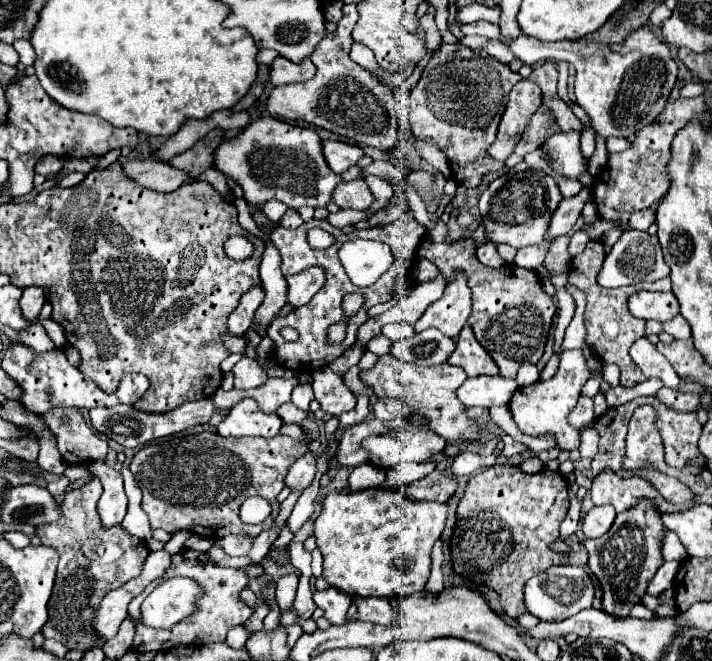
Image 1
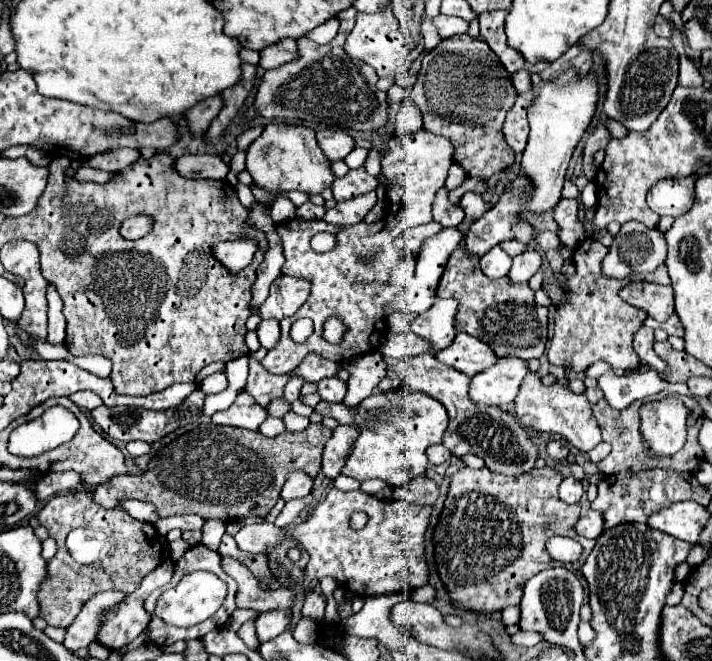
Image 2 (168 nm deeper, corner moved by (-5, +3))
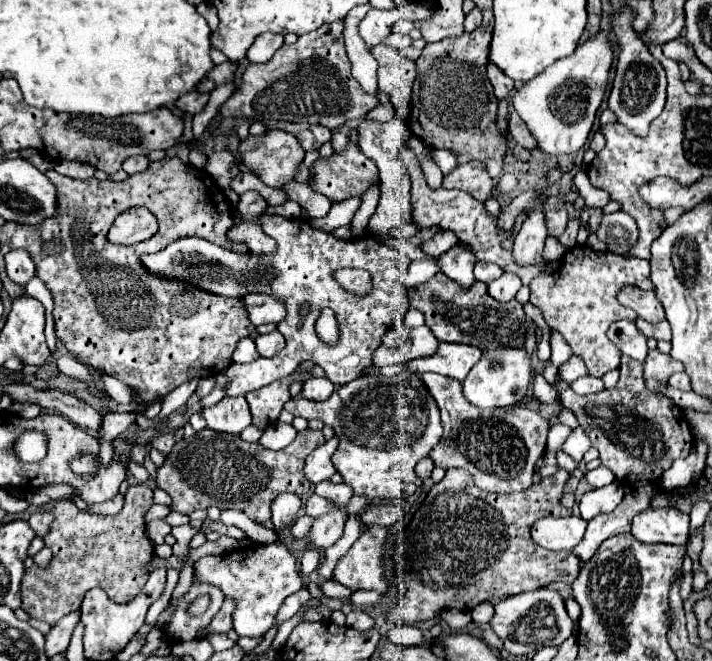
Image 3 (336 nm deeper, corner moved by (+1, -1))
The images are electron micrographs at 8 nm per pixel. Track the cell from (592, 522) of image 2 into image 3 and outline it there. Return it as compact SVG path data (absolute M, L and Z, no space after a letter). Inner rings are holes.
M578 516L570 518L540 518L530 528L534 542L548 550L572 550L584 536L586 522Z

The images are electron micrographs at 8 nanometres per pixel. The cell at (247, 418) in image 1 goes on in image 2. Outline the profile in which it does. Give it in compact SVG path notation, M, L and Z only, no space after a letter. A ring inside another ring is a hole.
M242 390L236 398L236 402L224 410L216 412L212 416L214 424L226 424L226 426L236 426L236 428L246 428L246 430L258 430L260 424L266 420L266 408L262 408L246 390Z

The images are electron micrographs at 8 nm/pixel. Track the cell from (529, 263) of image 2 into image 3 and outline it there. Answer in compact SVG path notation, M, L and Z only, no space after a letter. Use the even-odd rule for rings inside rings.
M506 272L506 274L502 274L502 278L488 284L488 294L498 302L510 302L516 296L516 292L520 290L520 286L522 286L520 278L516 274Z

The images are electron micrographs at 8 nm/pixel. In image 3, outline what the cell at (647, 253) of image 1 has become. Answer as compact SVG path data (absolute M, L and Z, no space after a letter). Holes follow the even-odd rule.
M612 212L604 214L602 222L596 230L596 236L608 246L614 254L628 252L628 246L634 246L638 240L638 228L630 214L626 212Z

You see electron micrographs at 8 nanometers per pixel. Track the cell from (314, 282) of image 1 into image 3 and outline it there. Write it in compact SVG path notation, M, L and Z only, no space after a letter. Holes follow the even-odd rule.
M248 294L242 298L242 304L246 306L248 318L254 326L268 322L278 324L286 316L286 308L274 296L268 294Z

